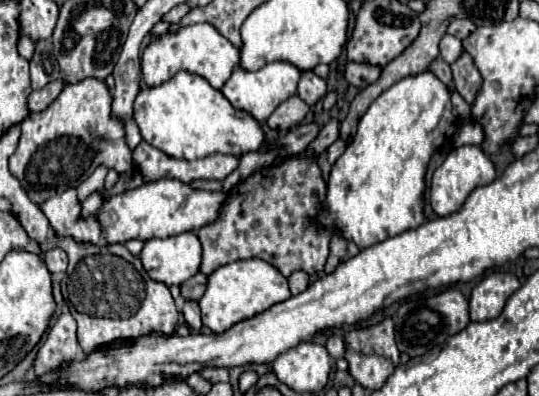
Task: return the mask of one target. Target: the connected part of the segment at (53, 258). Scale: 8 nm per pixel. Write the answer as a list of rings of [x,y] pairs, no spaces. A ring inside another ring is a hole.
[[[53,248],[53,250],[45,252],[44,260],[51,273],[66,272],[67,270],[68,257],[63,248]]]

